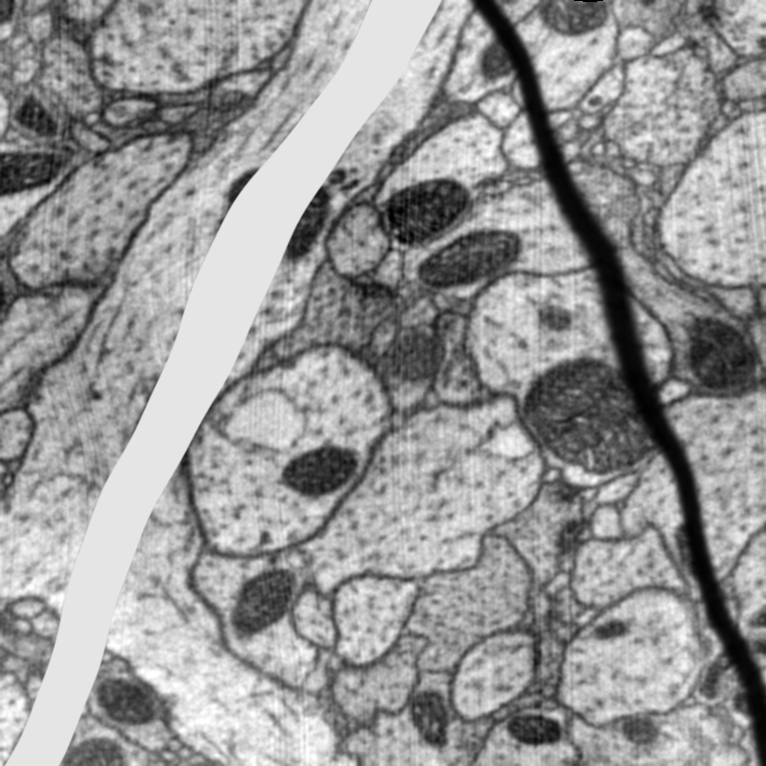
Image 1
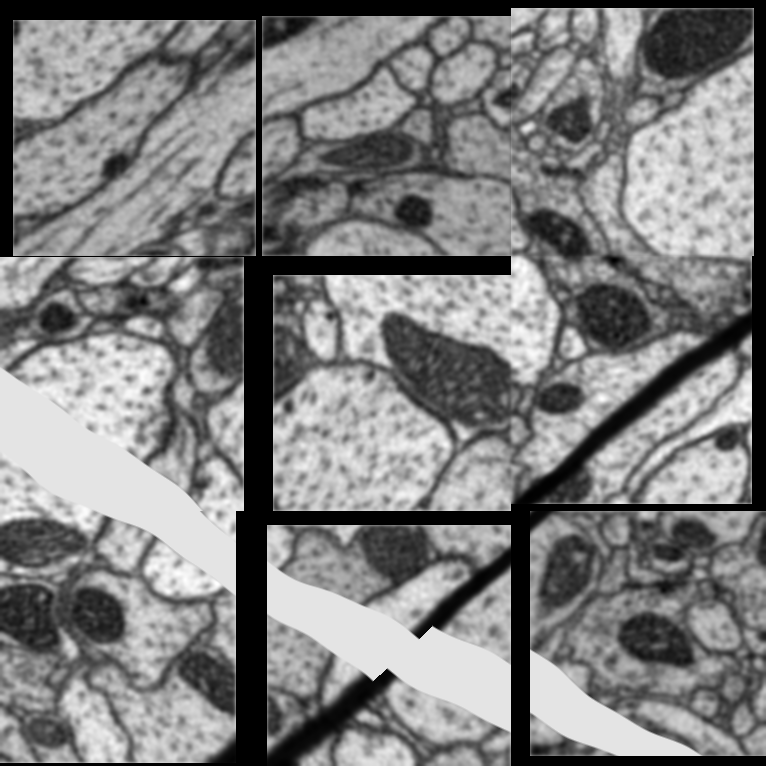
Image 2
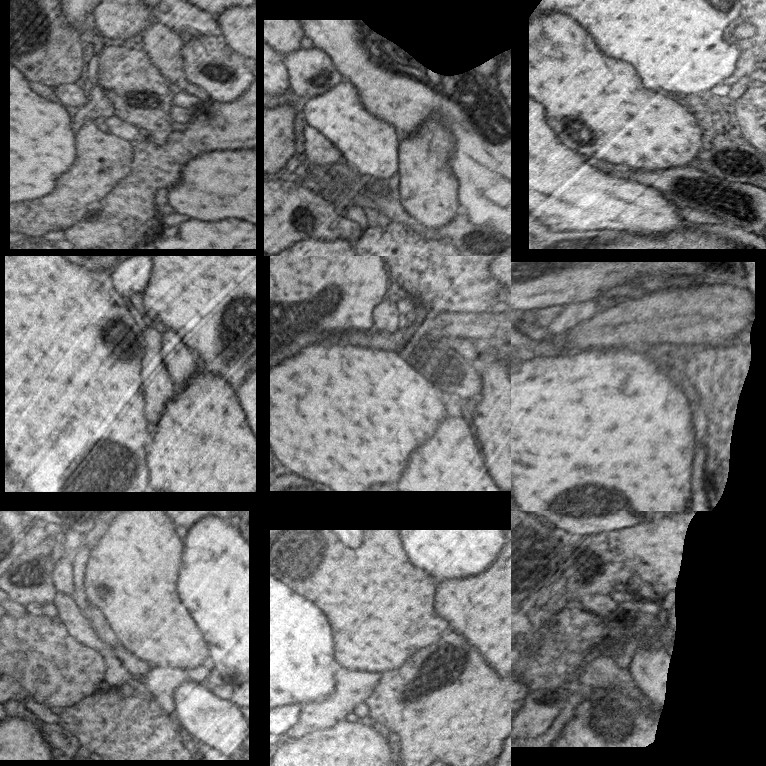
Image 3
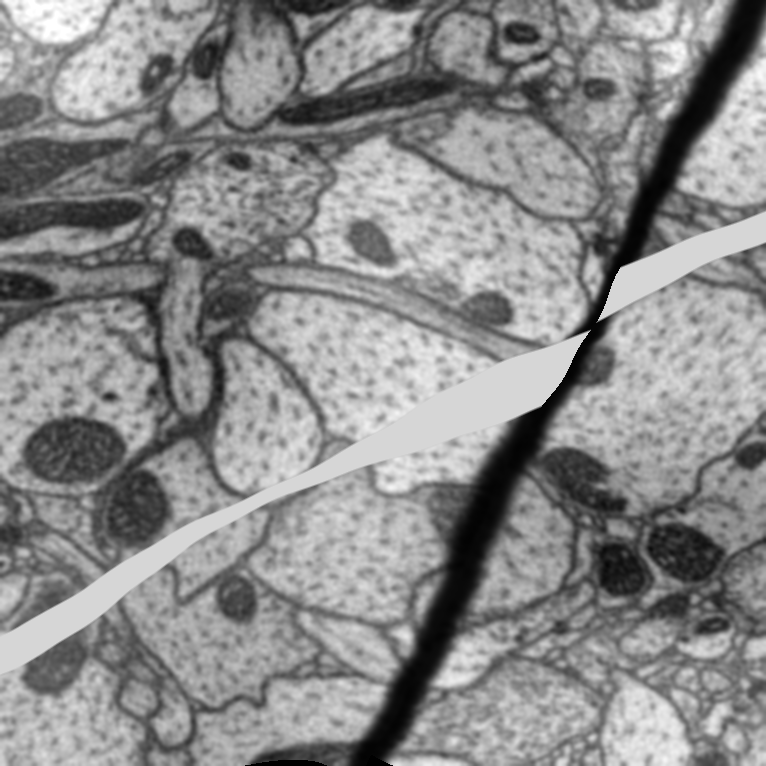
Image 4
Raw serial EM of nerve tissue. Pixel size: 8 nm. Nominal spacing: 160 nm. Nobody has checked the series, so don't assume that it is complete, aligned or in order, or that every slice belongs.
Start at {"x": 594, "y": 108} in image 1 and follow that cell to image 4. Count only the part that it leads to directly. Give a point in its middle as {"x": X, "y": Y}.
{"x": 525, "y": 24}

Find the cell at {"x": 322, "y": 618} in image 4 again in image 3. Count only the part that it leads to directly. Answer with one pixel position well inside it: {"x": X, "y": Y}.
{"x": 352, "y": 688}

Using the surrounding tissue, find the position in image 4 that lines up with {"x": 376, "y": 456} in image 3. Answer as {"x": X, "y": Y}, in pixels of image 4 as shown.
{"x": 351, "y": 420}

